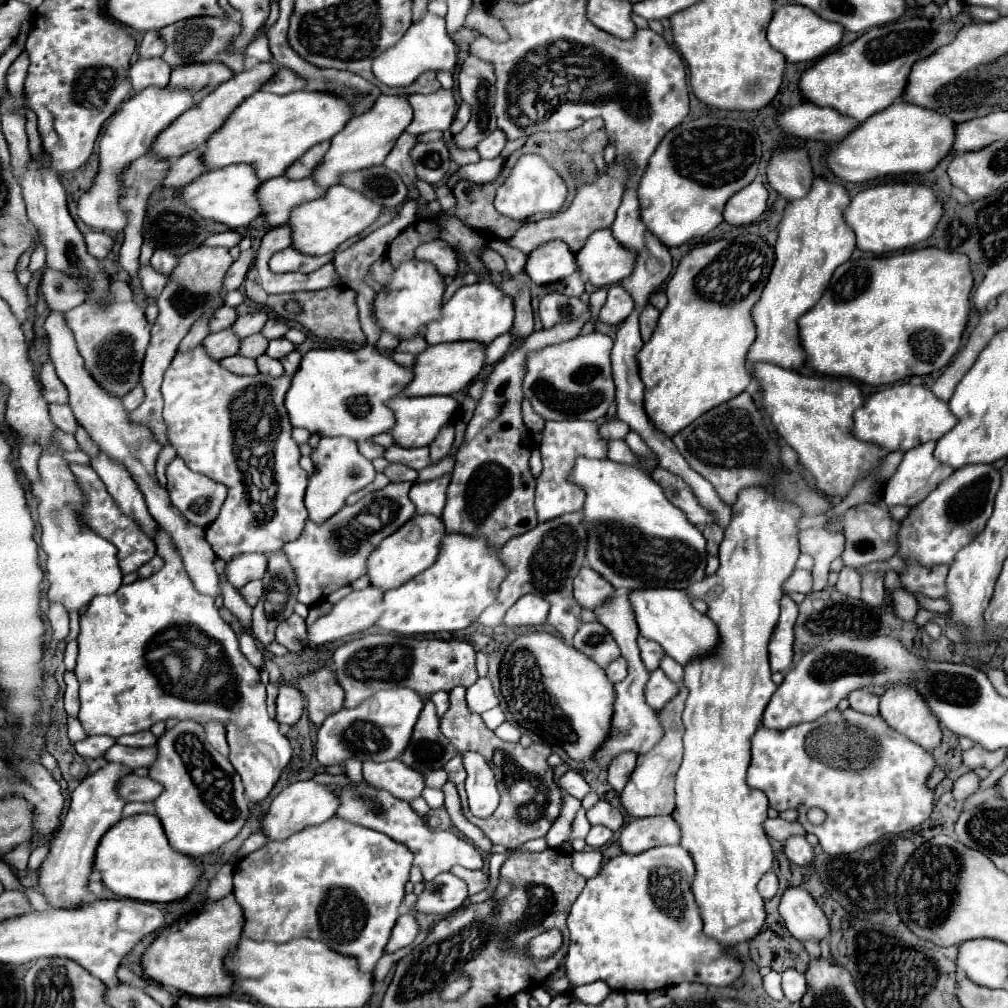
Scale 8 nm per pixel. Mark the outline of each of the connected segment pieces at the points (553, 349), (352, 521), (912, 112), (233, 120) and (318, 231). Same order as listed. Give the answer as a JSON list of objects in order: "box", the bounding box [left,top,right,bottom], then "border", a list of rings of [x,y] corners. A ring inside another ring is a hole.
[{"box":[522,332,614,420],"border":[[[592,332],[586,336],[576,336],[568,342],[546,346],[538,352],[530,352],[526,356],[526,374],[522,380],[524,396],[530,400],[534,412],[544,420],[598,420],[606,414],[608,406],[614,400],[614,380],[612,380],[612,366],[610,366],[610,350],[612,338],[600,332]]]},{"box":[284,482,414,606],"border":[[[398,482],[388,484],[382,490],[376,490],[372,494],[366,494],[362,500],[358,500],[354,506],[344,506],[332,520],[324,524],[316,524],[312,520],[306,522],[304,532],[294,542],[288,542],[284,546],[284,552],[296,568],[300,592],[298,602],[310,606],[326,600],[328,594],[334,590],[352,584],[356,578],[366,574],[366,558],[392,532],[396,532],[400,526],[404,526],[414,516],[414,504],[408,498],[410,482]]]},{"box":[828,100,956,184],"border":[[[896,100],[886,112],[878,112],[862,122],[842,142],[834,144],[828,154],[830,170],[844,182],[860,184],[890,174],[922,174],[930,172],[942,158],[948,156],[954,144],[956,122],[948,116]]]},{"box":[200,90,352,180],"border":[[[298,90],[284,96],[256,92],[246,98],[226,120],[224,128],[214,132],[214,136],[210,136],[210,140],[200,148],[202,160],[208,168],[248,162],[256,166],[260,180],[270,180],[282,176],[314,144],[332,140],[332,136],[338,134],[352,116],[352,106],[330,92]]]},{"box":[288,184,382,256],"border":[[[340,184],[330,186],[326,196],[322,196],[320,200],[304,202],[290,212],[288,226],[292,230],[292,246],[294,250],[310,256],[332,252],[344,240],[360,234],[366,226],[370,226],[380,216],[380,210],[382,208],[378,204],[372,204],[372,200],[360,196],[360,192],[352,192],[350,188],[344,188]]]}]

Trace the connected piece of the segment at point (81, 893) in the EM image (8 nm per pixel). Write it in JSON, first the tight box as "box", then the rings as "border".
{"box":[40,764,130,908],"border":[[[106,764],[102,770],[82,780],[80,786],[72,792],[72,802],[66,820],[60,824],[52,850],[40,866],[40,886],[46,900],[54,908],[72,908],[72,904],[88,900],[90,892],[86,888],[86,882],[94,866],[98,842],[106,834],[106,830],[122,818],[124,804],[122,800],[118,800],[116,780],[126,774],[130,774],[130,768],[124,768],[122,764]]]}

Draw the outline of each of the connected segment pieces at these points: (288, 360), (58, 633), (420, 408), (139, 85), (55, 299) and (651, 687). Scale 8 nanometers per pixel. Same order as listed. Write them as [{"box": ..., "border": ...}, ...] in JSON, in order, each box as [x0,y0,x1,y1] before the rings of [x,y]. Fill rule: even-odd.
[{"box":[282,350,302,376],"border":[[[298,350],[282,358],[282,364],[284,364],[286,376],[294,376],[294,374],[296,374],[296,370],[298,370],[298,366],[300,366],[300,360],[302,360],[302,354],[300,354]]]},{"box":[48,602,68,648],"border":[[[50,602],[50,610],[48,610],[48,620],[50,626],[54,630],[52,634],[52,648],[68,638],[68,610],[62,604]]]},{"box":[388,396,460,448],"border":[[[398,396],[396,400],[390,400],[388,406],[396,412],[396,424],[390,434],[394,436],[396,444],[404,448],[412,448],[412,446],[428,446],[438,436],[438,432],[456,418],[460,404],[452,396],[424,396],[424,398]]]},{"box":[128,58,172,92],"border":[[[160,58],[136,60],[130,66],[128,78],[130,78],[132,90],[142,92],[148,86],[166,88],[168,80],[170,80],[170,72],[172,72],[172,68],[168,68],[168,64],[164,64],[164,60],[160,60]]]},{"box":[40,270,86,312],"border":[[[46,270],[40,282],[40,294],[44,296],[50,310],[68,312],[80,306],[86,298],[86,280],[80,276],[70,276],[66,272]]]},{"box":[644,670,678,712],"border":[[[662,670],[650,672],[650,678],[644,688],[644,698],[652,710],[660,712],[660,708],[664,708],[664,704],[668,700],[672,700],[672,696],[676,696],[676,692],[678,692],[678,684],[672,682],[670,678],[666,678],[666,674]]]}]

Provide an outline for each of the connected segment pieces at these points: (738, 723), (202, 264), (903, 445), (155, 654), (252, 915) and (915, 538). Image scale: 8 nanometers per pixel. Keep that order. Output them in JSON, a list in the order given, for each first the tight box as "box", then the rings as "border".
[{"box":[672,488,800,946],"border":[[[746,488],[744,492],[740,492],[736,504],[732,504],[732,524],[728,526],[728,530],[724,532],[724,540],[720,544],[720,568],[714,576],[708,576],[704,578],[702,584],[692,584],[686,592],[688,596],[694,600],[694,598],[700,598],[708,604],[708,618],[718,626],[718,632],[720,632],[720,644],[716,648],[716,652],[712,656],[704,656],[704,658],[698,658],[694,662],[690,662],[686,668],[684,668],[684,684],[686,688],[690,690],[688,694],[688,700],[686,700],[686,708],[684,708],[684,714],[682,714],[682,720],[684,720],[684,726],[686,726],[686,734],[684,734],[684,760],[680,764],[680,770],[676,774],[676,806],[672,810],[672,818],[676,820],[676,824],[680,826],[680,846],[686,848],[696,864],[696,876],[694,876],[694,882],[692,882],[692,892],[696,896],[696,902],[702,910],[702,920],[704,920],[704,934],[706,936],[712,936],[716,940],[720,940],[722,944],[726,946],[736,946],[738,942],[744,942],[744,940],[750,940],[754,938],[762,924],[764,924],[764,918],[766,918],[766,912],[764,912],[764,900],[762,896],[758,894],[756,890],[756,884],[758,880],[772,868],[772,846],[770,846],[770,838],[766,836],[766,830],[764,830],[764,822],[768,818],[766,810],[768,810],[768,798],[764,796],[764,792],[760,790],[754,790],[746,784],[746,768],[750,764],[750,736],[756,732],[756,728],[760,726],[762,722],[762,714],[764,714],[764,708],[770,700],[770,696],[774,694],[774,690],[778,688],[772,678],[770,678],[770,666],[768,666],[768,640],[770,640],[770,634],[776,626],[776,620],[778,620],[778,614],[780,614],[780,596],[784,596],[782,592],[782,584],[784,580],[794,572],[794,564],[800,556],[800,546],[798,546],[798,540],[796,540],[796,534],[798,534],[798,520],[800,516],[796,516],[796,508],[788,508],[788,504],[780,504],[778,500],[772,500],[768,496],[768,492],[760,492],[758,488]]]},{"box":[130,246,234,446],"border":[[[208,246],[194,248],[192,252],[188,252],[180,258],[180,264],[174,268],[168,286],[156,300],[158,318],[152,326],[152,340],[150,340],[150,346],[148,346],[148,352],[146,352],[146,358],[142,364],[142,378],[140,378],[140,384],[144,386],[144,392],[146,392],[146,400],[134,412],[130,412],[130,420],[134,424],[146,426],[152,432],[154,440],[158,440],[162,446],[170,444],[170,440],[166,436],[166,424],[162,418],[164,400],[160,394],[160,386],[162,386],[164,372],[166,372],[168,364],[172,362],[172,358],[176,356],[180,340],[188,334],[188,330],[196,322],[196,318],[204,310],[220,304],[222,280],[232,262],[234,260],[232,260],[228,248],[208,248]]]},{"box":[852,384,956,452],"border":[[[894,384],[886,390],[872,394],[864,402],[864,406],[854,412],[852,434],[862,442],[872,442],[890,452],[906,452],[924,442],[940,440],[948,430],[954,428],[954,424],[956,418],[952,416],[952,412],[948,412],[948,404],[936,400],[936,396],[932,396],[928,388],[912,384]]]},{"box":[76,526,292,802],"border":[[[160,526],[156,528],[156,554],[164,560],[164,566],[154,572],[150,578],[144,580],[136,580],[132,584],[122,584],[114,594],[110,596],[96,596],[92,598],[92,602],[88,604],[88,608],[82,612],[80,616],[80,636],[78,636],[78,664],[76,664],[76,676],[80,682],[80,712],[78,712],[78,720],[82,722],[82,714],[84,714],[84,730],[88,736],[92,734],[108,734],[112,738],[118,738],[122,734],[136,734],[136,732],[144,732],[150,730],[152,724],[160,722],[160,720],[168,720],[168,718],[176,718],[176,720],[196,720],[196,722],[210,722],[210,720],[218,720],[224,724],[226,732],[228,732],[228,744],[230,744],[230,762],[236,768],[236,772],[242,778],[242,784],[246,788],[246,796],[250,798],[250,802],[260,802],[264,800],[270,790],[274,788],[274,784],[280,778],[280,772],[286,768],[286,764],[292,758],[292,748],[290,742],[286,740],[286,736],[280,732],[278,722],[270,718],[268,710],[266,710],[266,688],[260,682],[260,672],[250,666],[250,662],[246,660],[246,656],[240,652],[238,646],[238,636],[232,630],[232,626],[228,622],[224,622],[224,618],[220,616],[220,610],[214,606],[214,600],[210,596],[204,596],[200,592],[196,592],[190,576],[184,570],[182,558],[170,538],[168,532],[164,532]]]},{"box":[234,816,412,972],"border":[[[332,816],[330,820],[326,820],[324,824],[320,826],[312,826],[312,828],[304,828],[302,832],[296,832],[292,834],[288,840],[284,842],[268,842],[266,846],[262,846],[260,850],[248,854],[246,858],[238,860],[234,864],[234,896],[238,900],[238,904],[242,906],[244,914],[246,914],[246,928],[244,928],[244,936],[246,938],[252,938],[252,940],[271,940],[276,944],[282,944],[282,942],[288,942],[294,938],[307,937],[312,940],[322,940],[326,942],[332,950],[336,952],[342,952],[342,954],[348,954],[348,956],[354,956],[358,958],[360,962],[360,968],[366,970],[366,972],[372,972],[376,962],[380,960],[380,956],[384,954],[384,946],[388,942],[388,936],[394,928],[394,922],[396,918],[400,916],[398,908],[402,904],[402,898],[404,898],[404,884],[408,882],[408,874],[410,874],[410,868],[412,868],[412,854],[408,852],[408,848],[404,848],[404,844],[396,844],[392,842],[390,836],[384,836],[382,832],[376,832],[376,830],[370,830],[370,828],[364,828],[364,826],[358,826],[358,824],[352,824],[348,820],[342,820],[340,816]]]},{"box":[898,464,1000,566],"border":[[[972,464],[952,472],[936,490],[932,490],[926,496],[926,500],[912,508],[908,518],[902,520],[902,528],[898,532],[900,558],[916,560],[922,566],[952,564],[956,552],[964,548],[964,544],[972,542],[984,530],[984,524],[992,514],[994,496],[998,488],[1000,488],[1000,470],[994,464]]]}]

